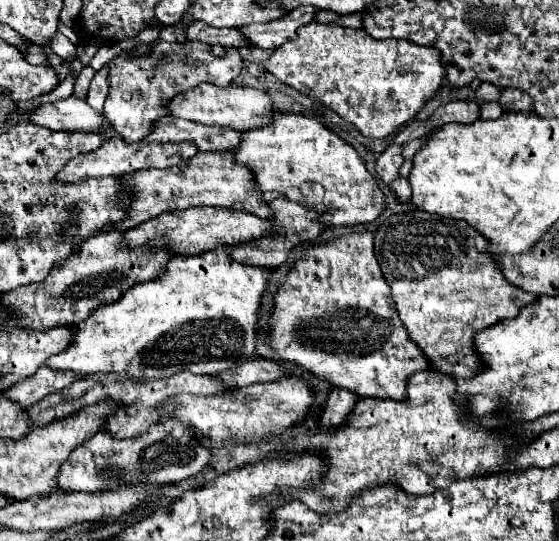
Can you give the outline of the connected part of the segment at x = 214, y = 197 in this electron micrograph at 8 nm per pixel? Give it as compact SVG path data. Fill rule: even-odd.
M233 149L199 151L195 157L181 161L177 167L135 171L125 181L133 185L133 199L129 205L129 217L121 225L115 225L117 231L127 231L139 223L155 219L161 213L181 211L199 205L243 209L261 219L269 219L269 203L265 203L261 191L253 191L253 175L249 175L245 167L237 167L237 163L233 163Z

